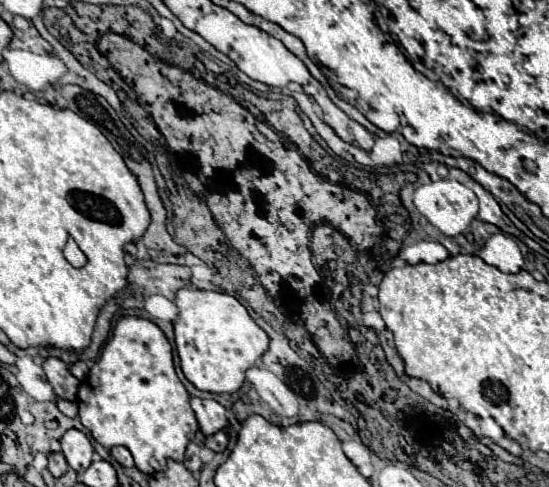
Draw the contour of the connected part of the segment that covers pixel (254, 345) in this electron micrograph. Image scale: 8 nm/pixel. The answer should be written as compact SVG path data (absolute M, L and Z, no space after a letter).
M180 289L176 293L178 319L174 323L176 351L186 379L200 391L234 393L244 385L246 371L256 365L268 347L268 335L232 295L218 291Z

